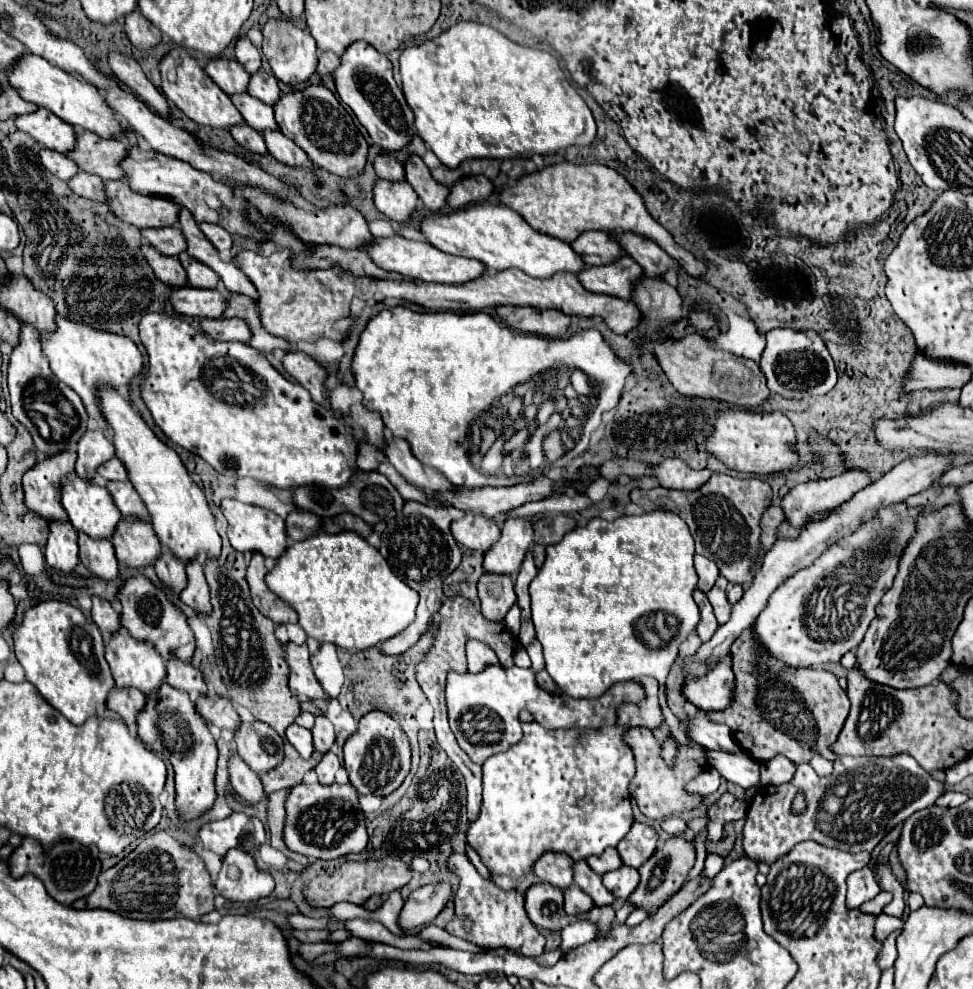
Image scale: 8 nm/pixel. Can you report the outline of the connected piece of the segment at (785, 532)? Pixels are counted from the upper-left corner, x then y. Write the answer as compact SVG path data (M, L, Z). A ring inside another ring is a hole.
M783 523L783 525L777 527L777 539L797 539L803 529L805 529L805 525L803 527L793 527L791 523Z

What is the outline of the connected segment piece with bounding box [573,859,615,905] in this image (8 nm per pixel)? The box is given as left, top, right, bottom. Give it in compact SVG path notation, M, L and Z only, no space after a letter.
M585 859L573 863L573 881L593 899L595 905L611 905L615 901L615 895L605 889L601 877L589 869Z

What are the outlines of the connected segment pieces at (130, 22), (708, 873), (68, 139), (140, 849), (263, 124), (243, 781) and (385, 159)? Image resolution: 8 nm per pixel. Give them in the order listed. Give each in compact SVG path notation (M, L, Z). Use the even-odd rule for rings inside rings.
M135 9L133 13L129 13L125 17L125 33L129 37L129 41L137 47L137 49L151 49L161 41L161 31L151 25L139 9Z
M709 853L709 855L707 855L707 859L705 859L705 867L703 867L701 875L703 875L703 877L713 879L713 877L715 877L715 873L719 873L719 869L721 869L721 867L723 867L723 857L719 857L717 853Z
M39 107L37 113L15 117L15 125L19 125L21 131L29 133L43 147L59 153L69 153L77 141L75 127L67 125L65 121L59 121L59 117L47 113L47 109L43 107Z
M157 831L141 839L127 857L99 875L95 891L87 897L87 907L109 909L129 919L187 917L197 921L215 909L215 887L203 859L191 847L177 843L165 831Z
M239 93L239 95L229 95L229 99L233 101L233 105L237 107L237 111L243 115L245 123L251 125L257 131L263 129L279 129L275 125L275 117L273 117L273 107L251 97L249 93Z
M239 755L229 757L229 781L235 793L239 793L245 801L255 805L267 803L267 797L263 797L263 785L259 781L259 775L251 771Z
M389 153L377 155L377 157L375 157L375 161L373 161L373 167L375 167L377 177L381 177L381 179L389 179L389 181L405 179L403 165L401 165L397 159L393 159Z

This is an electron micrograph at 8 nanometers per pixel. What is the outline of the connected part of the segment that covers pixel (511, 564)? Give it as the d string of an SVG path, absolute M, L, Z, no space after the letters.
M507 517L501 529L501 539L485 553L483 567L487 573L515 575L533 543L533 521Z

